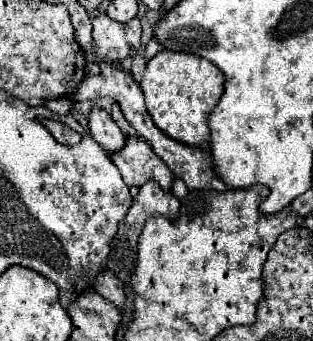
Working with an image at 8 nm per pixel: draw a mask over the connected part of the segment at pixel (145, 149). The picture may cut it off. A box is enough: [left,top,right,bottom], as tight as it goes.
[110,136,174,192]

